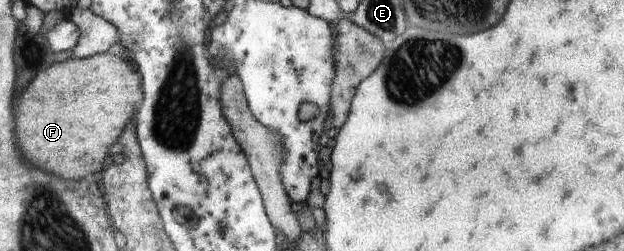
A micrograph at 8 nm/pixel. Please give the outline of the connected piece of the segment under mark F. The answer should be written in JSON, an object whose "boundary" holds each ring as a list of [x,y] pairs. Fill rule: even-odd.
{"boundary":[[[115,51],[85,59],[72,57],[48,68],[46,72],[40,72],[24,92],[16,110],[16,138],[22,148],[22,154],[36,166],[62,174],[61,177],[66,179],[94,178],[94,175],[104,168],[104,160],[110,152],[110,146],[119,142],[127,126],[134,122],[139,106],[145,101],[142,83],[139,70]]]}

